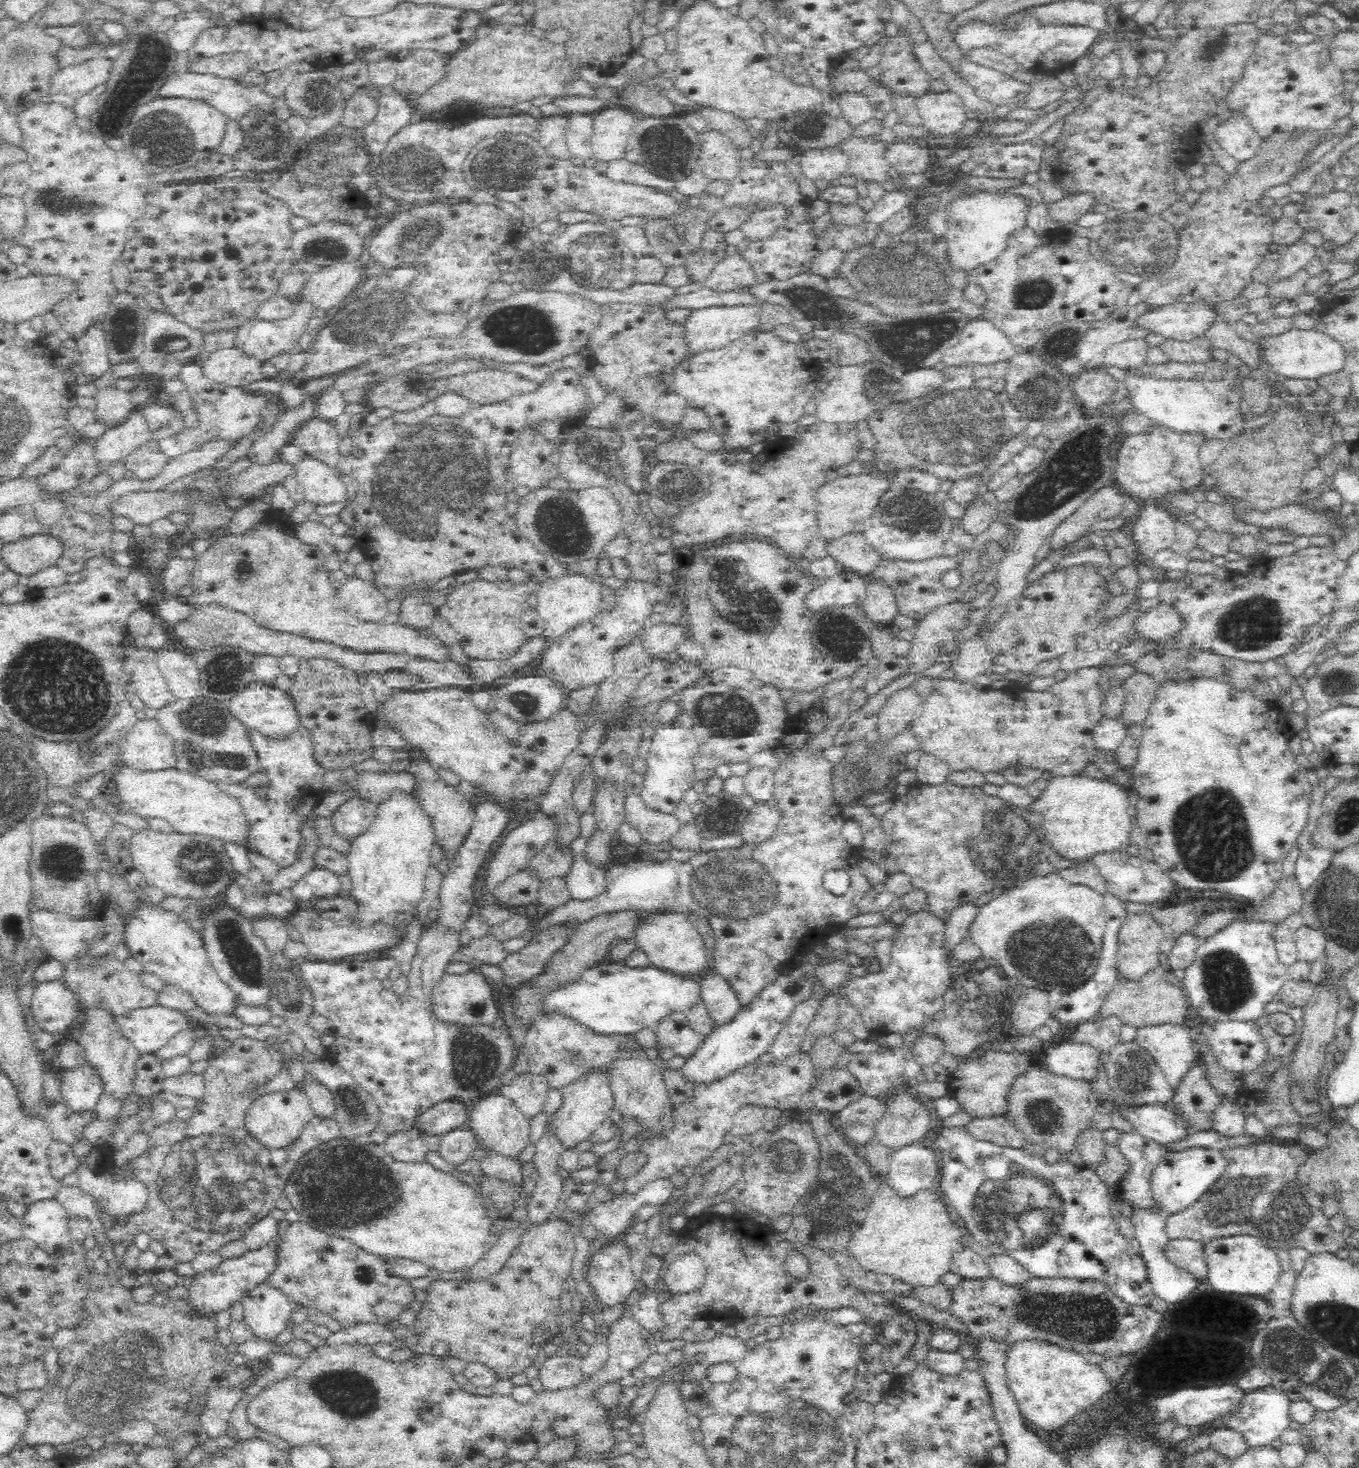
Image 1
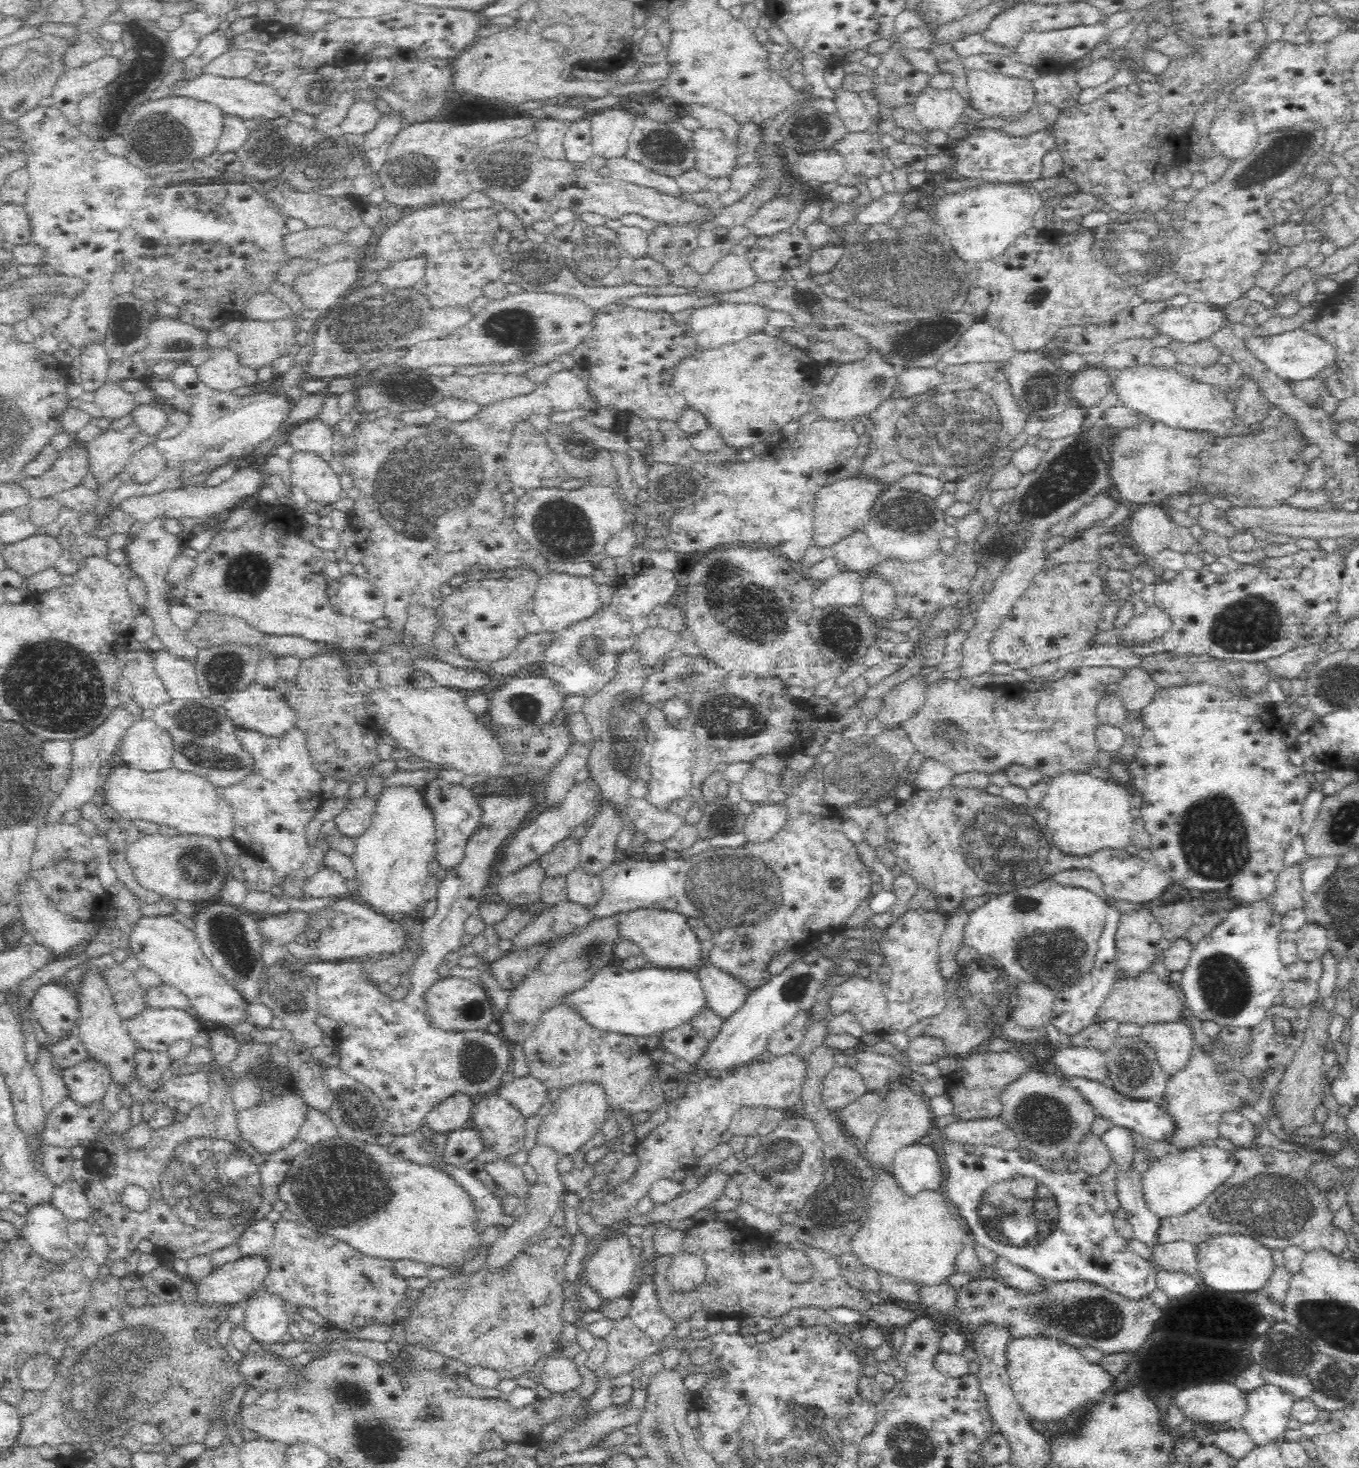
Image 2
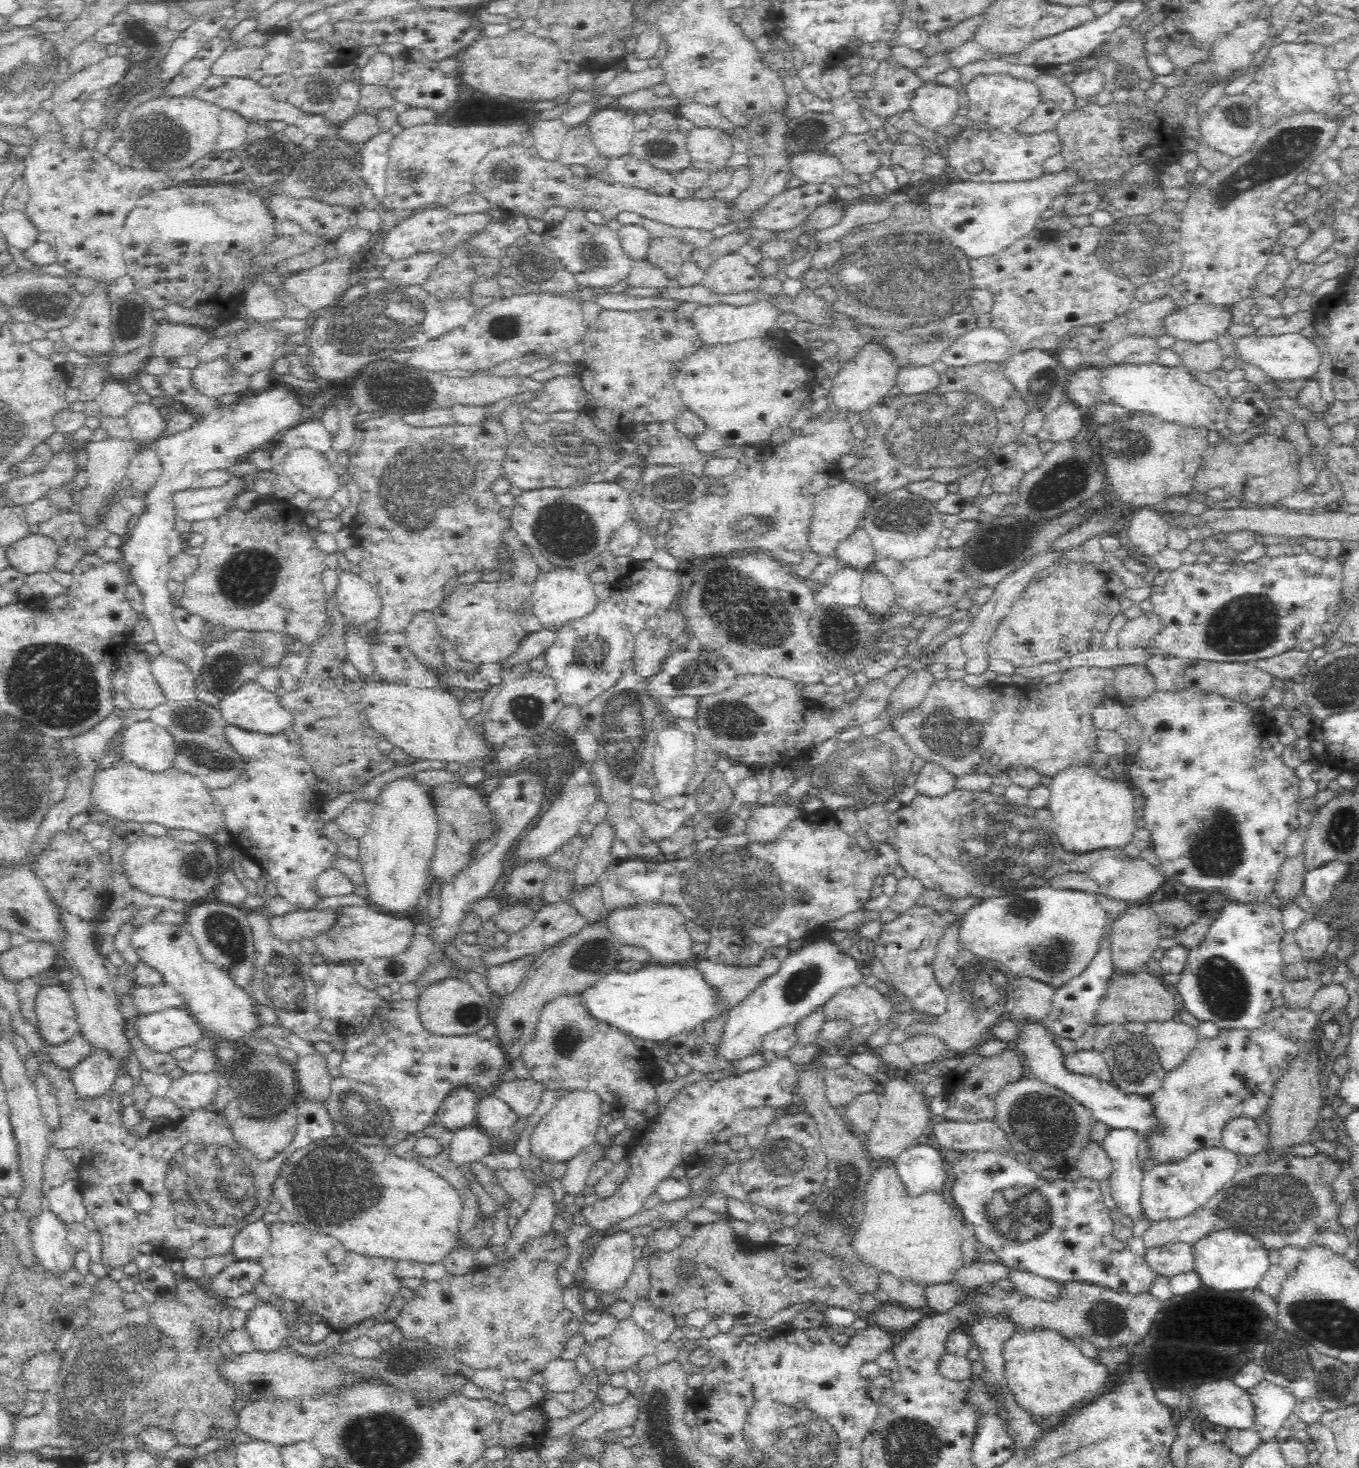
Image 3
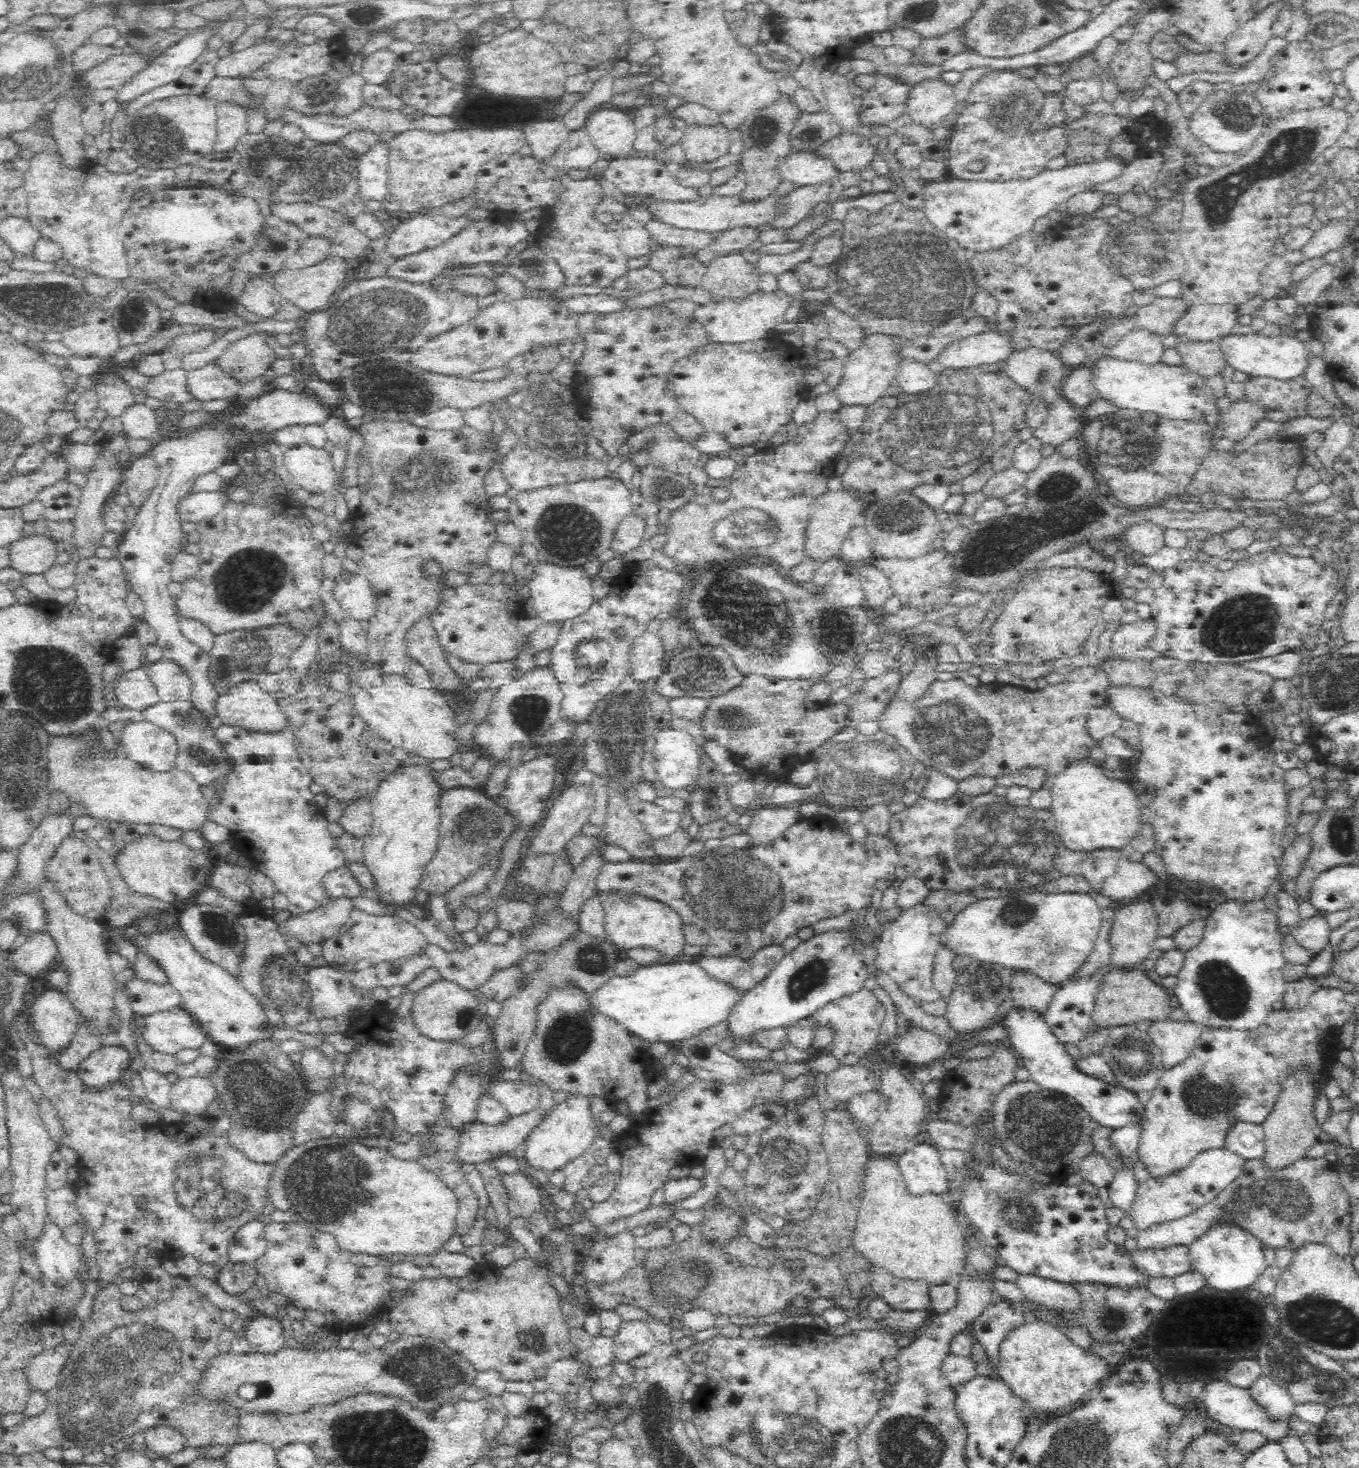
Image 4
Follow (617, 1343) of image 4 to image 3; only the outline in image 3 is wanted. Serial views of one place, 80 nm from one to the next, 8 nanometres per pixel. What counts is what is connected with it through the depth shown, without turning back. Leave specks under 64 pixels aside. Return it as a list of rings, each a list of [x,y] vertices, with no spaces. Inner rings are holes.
[[[624,1318],[617,1322],[615,1330],[607,1337],[609,1348],[602,1369],[606,1374],[623,1373],[635,1369],[636,1364],[649,1355],[655,1355],[659,1343],[637,1326],[637,1321]]]

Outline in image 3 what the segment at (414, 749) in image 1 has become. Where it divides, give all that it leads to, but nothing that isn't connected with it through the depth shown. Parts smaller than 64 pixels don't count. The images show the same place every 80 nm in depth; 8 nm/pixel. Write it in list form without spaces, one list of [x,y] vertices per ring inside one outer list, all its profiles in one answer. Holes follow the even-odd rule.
[[[440,782],[429,788],[430,802],[434,807],[434,812],[437,818],[437,842],[435,845],[434,860],[431,863],[430,874],[436,877],[441,882],[451,880],[454,874],[457,874],[460,870],[463,870],[471,860],[471,849],[473,845],[479,840],[488,837],[492,830],[494,830],[494,820],[492,820],[492,814],[490,814],[489,808],[486,806],[486,802],[482,801],[480,794],[469,787],[465,782]]]

